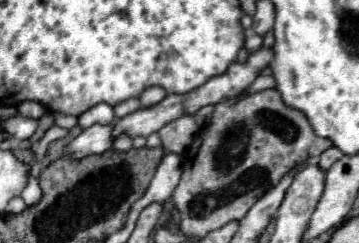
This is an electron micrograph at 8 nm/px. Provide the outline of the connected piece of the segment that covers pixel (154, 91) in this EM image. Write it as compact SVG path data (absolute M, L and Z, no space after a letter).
M158 86L146 88L146 90L142 92L142 96L140 96L140 104L142 104L144 108L148 108L148 106L158 104L158 102L160 102L164 96L166 96L166 92L164 92L162 88L158 88Z

